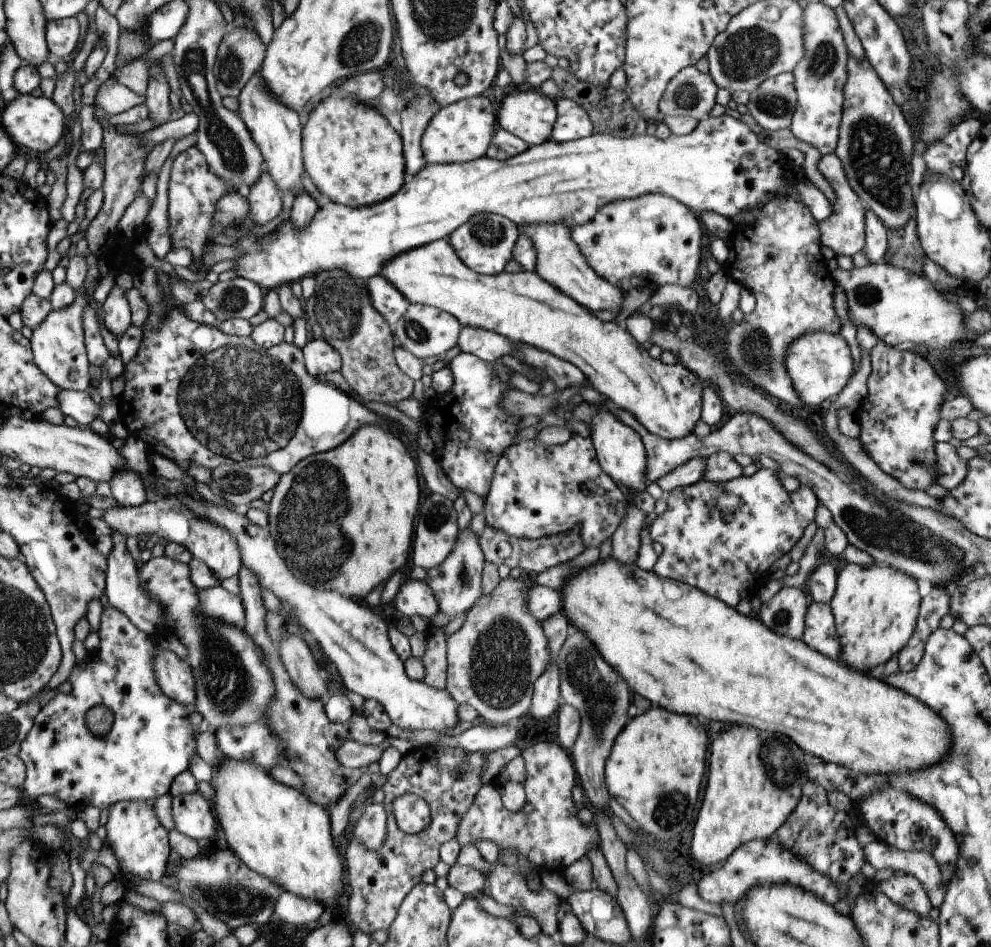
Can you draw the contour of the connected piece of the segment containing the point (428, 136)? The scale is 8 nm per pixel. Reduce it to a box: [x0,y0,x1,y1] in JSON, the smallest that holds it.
[422,95,495,164]

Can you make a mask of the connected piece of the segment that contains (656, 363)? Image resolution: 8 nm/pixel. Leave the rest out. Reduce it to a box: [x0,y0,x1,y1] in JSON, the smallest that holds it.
[378,238,704,441]

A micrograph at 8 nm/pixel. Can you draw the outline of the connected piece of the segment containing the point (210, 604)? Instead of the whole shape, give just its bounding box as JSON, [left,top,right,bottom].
[197,585,244,629]

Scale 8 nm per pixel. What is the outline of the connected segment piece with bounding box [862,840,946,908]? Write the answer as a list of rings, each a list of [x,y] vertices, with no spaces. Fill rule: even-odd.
[[[875,840],[862,848],[865,862],[876,871],[887,869],[905,872],[914,877],[927,894],[930,907],[939,907],[946,890],[938,863],[925,850],[901,851]]]

